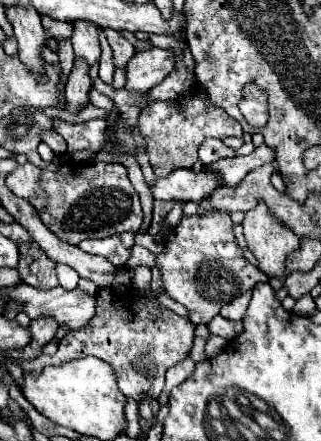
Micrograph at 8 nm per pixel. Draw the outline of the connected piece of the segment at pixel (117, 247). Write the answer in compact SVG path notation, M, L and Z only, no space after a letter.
M118 235L106 237L106 239L86 239L82 243L78 243L78 247L90 255L102 255L106 257L112 265L116 267L124 267L126 259L130 257L130 249L126 249L120 241Z

